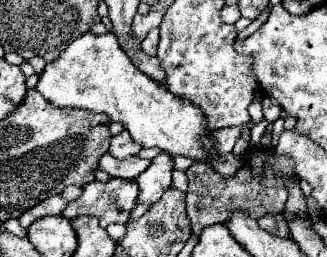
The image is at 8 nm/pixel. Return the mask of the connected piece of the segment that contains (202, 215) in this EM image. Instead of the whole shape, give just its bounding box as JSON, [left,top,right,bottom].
[186,147,298,235]

